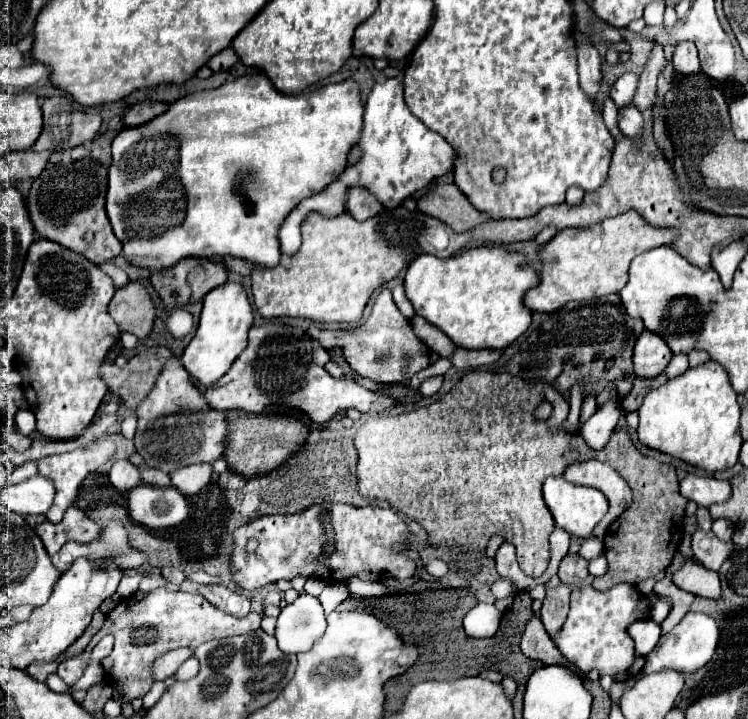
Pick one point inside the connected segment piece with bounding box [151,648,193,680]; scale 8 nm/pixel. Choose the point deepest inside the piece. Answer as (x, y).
(165, 666)

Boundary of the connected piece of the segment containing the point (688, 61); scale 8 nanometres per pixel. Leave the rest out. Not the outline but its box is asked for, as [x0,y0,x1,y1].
[673,42,701,74]

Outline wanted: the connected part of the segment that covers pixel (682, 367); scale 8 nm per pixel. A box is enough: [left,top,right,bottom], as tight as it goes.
[665,354,689,380]

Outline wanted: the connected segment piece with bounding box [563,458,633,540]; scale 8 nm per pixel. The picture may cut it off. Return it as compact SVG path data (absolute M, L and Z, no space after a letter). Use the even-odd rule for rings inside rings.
M595 458L569 466L563 476L565 476L565 480L569 480L573 484L599 488L607 496L609 512L603 518L603 522L599 522L599 526L595 528L595 536L599 540L603 540L605 528L631 504L631 498L633 498L631 488L611 466L607 466L605 462L599 462Z

